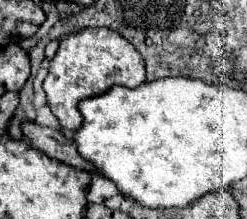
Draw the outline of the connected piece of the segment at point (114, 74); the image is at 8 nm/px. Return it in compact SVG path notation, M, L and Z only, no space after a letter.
M85 28L85 30L69 34L67 38L61 40L59 50L49 64L49 74L43 80L43 90L47 94L47 104L49 104L51 112L55 114L55 118L59 120L61 128L69 130L69 132L77 132L83 124L83 116L77 110L77 104L81 100L99 96L115 84L127 86L127 88L137 88L143 82L145 82L145 64L141 64L141 54L135 50L135 46L131 42L127 42L123 36L119 36L119 32L109 32L109 28Z

